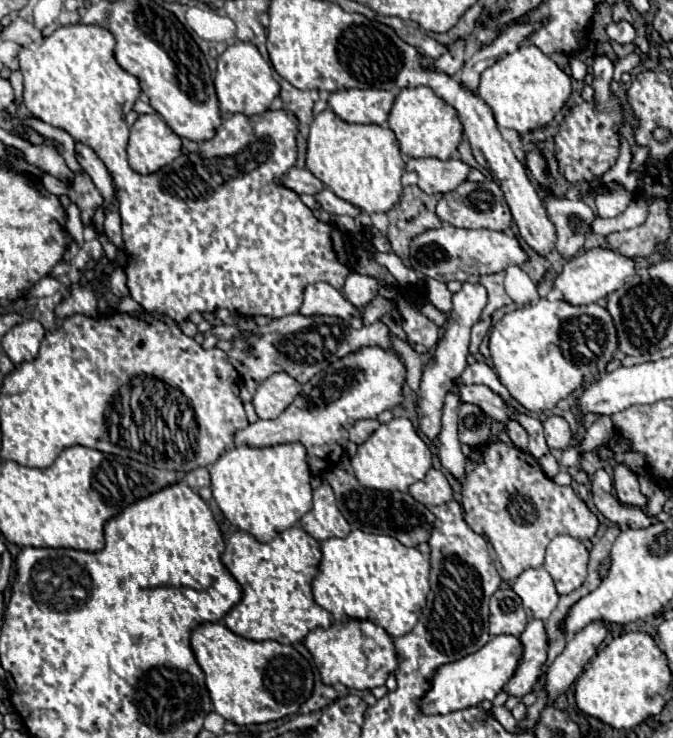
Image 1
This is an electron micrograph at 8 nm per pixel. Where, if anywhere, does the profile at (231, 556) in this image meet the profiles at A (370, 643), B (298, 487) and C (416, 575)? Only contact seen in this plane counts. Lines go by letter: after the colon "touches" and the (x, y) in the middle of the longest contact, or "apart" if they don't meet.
A: touches (316, 628)
B: touches (270, 540)
C: touches (311, 586)

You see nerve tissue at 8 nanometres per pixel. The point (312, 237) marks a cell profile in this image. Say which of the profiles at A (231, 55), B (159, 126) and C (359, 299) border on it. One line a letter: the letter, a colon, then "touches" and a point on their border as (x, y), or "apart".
A: touches (246, 114)
B: touches (139, 172)
C: touches (344, 281)

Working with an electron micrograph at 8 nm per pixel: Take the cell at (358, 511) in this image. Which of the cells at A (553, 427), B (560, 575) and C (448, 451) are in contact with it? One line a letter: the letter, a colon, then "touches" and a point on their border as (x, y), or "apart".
A: apart
B: apart
C: apart

